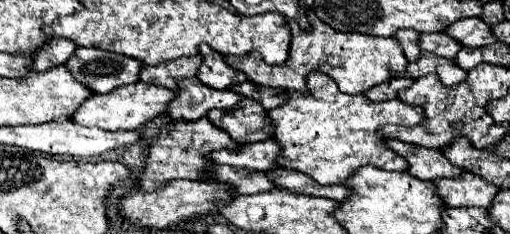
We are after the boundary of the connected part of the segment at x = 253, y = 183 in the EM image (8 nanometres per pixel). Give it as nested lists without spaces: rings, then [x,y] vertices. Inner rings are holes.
[[[216,165],[216,181],[230,183],[236,187],[238,193],[244,195],[256,195],[264,191],[272,191],[276,185],[272,185],[272,179],[266,175],[266,171],[256,169],[236,169],[228,165]]]

